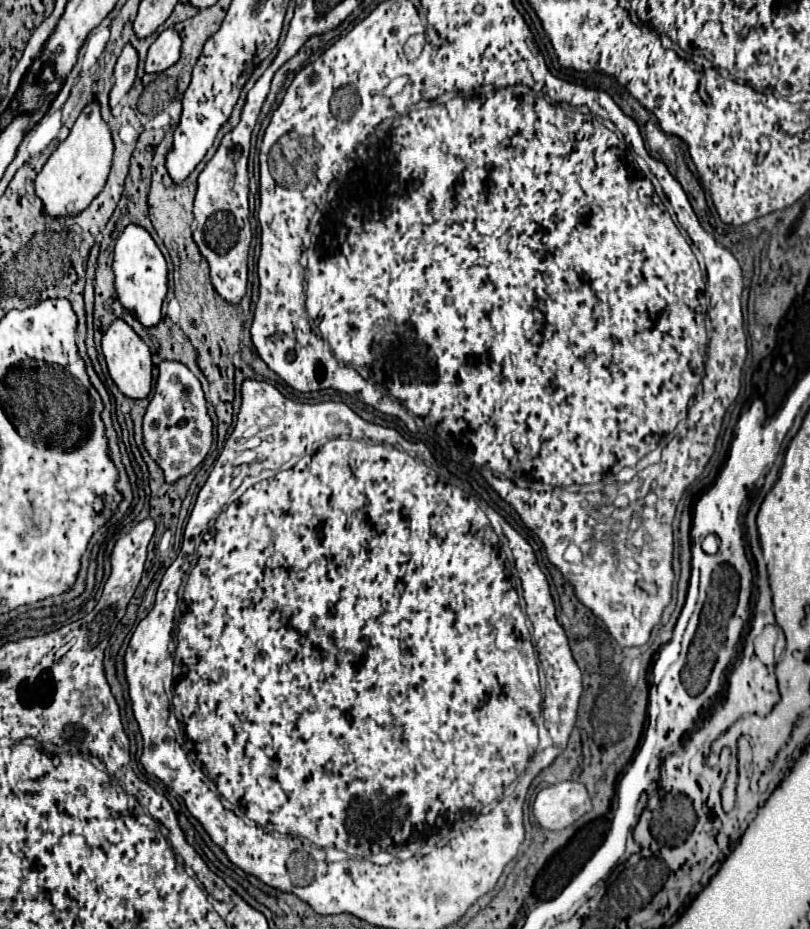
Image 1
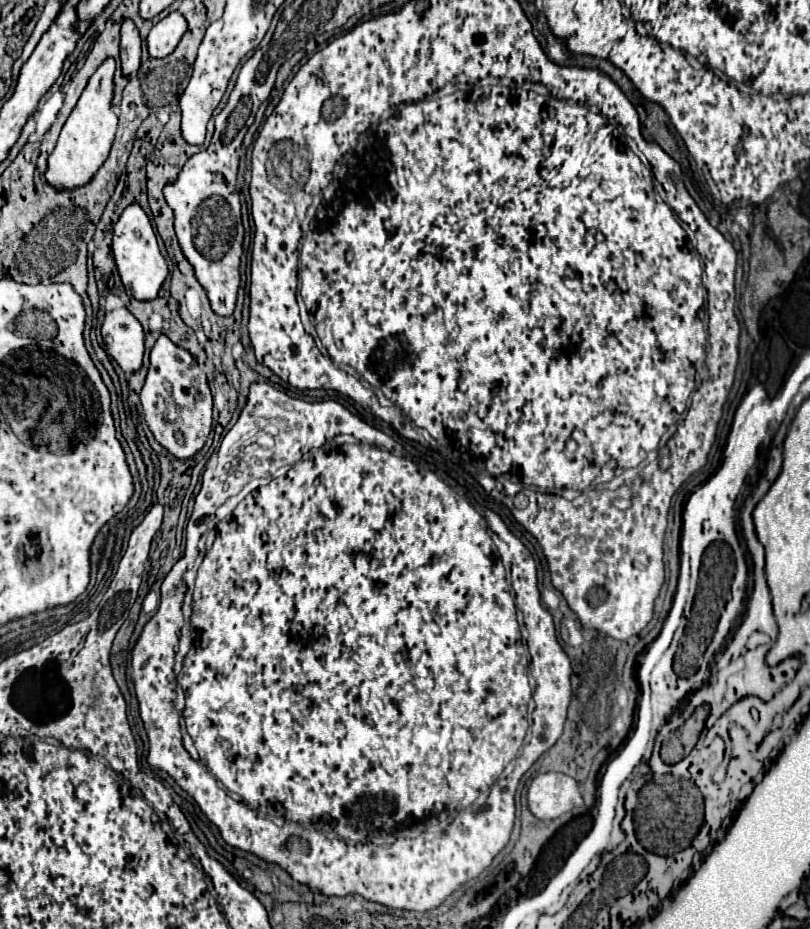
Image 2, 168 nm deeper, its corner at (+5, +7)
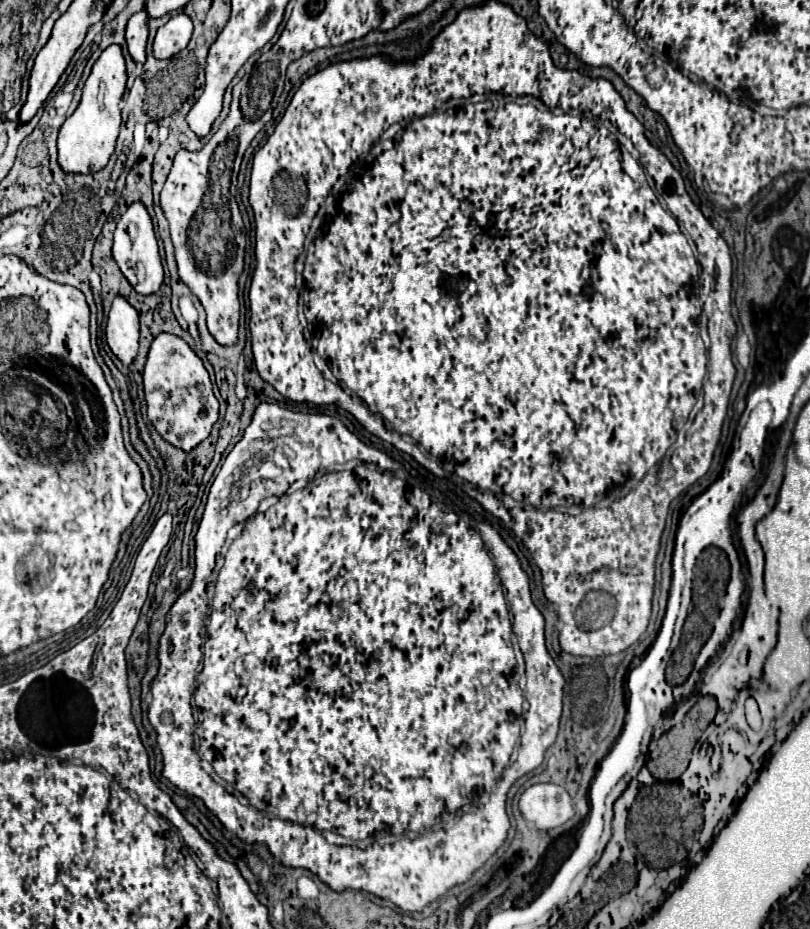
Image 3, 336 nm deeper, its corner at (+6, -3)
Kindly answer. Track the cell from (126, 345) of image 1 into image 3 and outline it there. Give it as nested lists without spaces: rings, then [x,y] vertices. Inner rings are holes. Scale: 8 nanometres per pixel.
[[[118,295],[108,315],[106,339],[112,353],[124,365],[130,365],[138,353],[138,331],[140,331],[138,311],[126,301],[126,297]]]

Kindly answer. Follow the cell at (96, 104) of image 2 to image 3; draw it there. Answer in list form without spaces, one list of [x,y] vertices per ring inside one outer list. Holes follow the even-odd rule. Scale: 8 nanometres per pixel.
[[[110,45],[96,59],[90,77],[84,83],[82,99],[76,111],[62,123],[58,135],[58,163],[64,171],[72,173],[96,173],[106,167],[114,153],[118,129],[120,129],[120,101],[126,89],[126,61],[120,45]]]

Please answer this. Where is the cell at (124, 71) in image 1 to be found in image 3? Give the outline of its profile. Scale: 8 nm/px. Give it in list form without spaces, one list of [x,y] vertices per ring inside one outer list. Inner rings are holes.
[[[146,9],[134,13],[126,27],[126,41],[128,51],[136,63],[146,61],[146,43],[148,43],[148,13]]]

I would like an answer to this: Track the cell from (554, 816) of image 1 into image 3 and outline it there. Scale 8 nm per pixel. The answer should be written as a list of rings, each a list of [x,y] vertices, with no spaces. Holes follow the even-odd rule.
[[[536,783],[528,787],[518,801],[522,817],[536,829],[554,829],[574,817],[568,791],[554,783]]]

